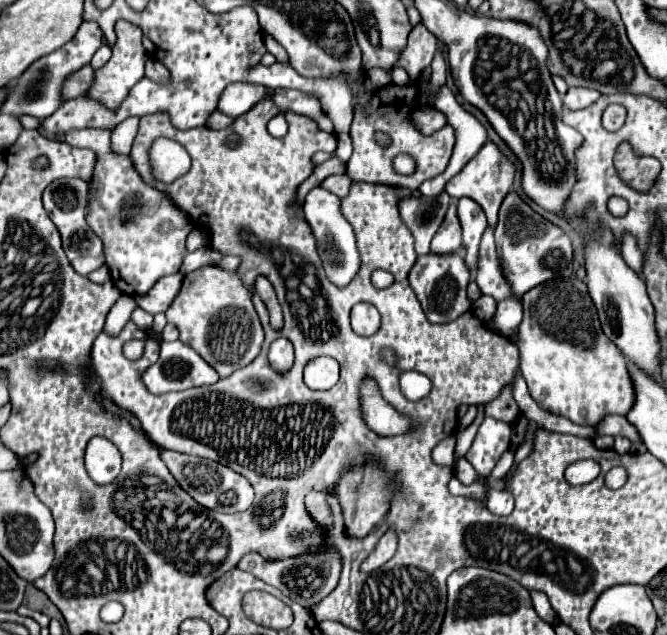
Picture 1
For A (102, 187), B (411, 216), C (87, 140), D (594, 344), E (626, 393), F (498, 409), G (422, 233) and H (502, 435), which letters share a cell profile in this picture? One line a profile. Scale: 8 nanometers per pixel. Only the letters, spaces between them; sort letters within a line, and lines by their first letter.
A C
B G
D E
F
H

